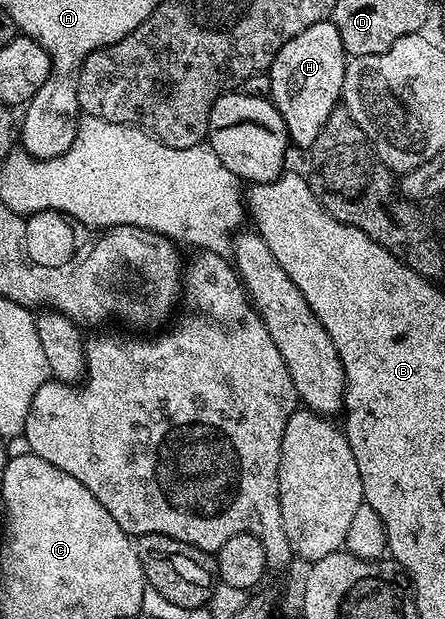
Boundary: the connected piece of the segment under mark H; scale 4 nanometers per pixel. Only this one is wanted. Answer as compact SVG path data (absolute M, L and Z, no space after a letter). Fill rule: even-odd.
M330 20L310 24L310 28L306 28L306 32L298 32L298 36L294 36L294 40L282 44L282 48L276 54L267 73L272 85L270 101L276 105L286 124L288 141L293 147L311 148L314 140L318 140L318 134L325 127L326 120L330 120L332 113L341 105L348 60L349 55L344 52L342 36L338 36L338 28Z

